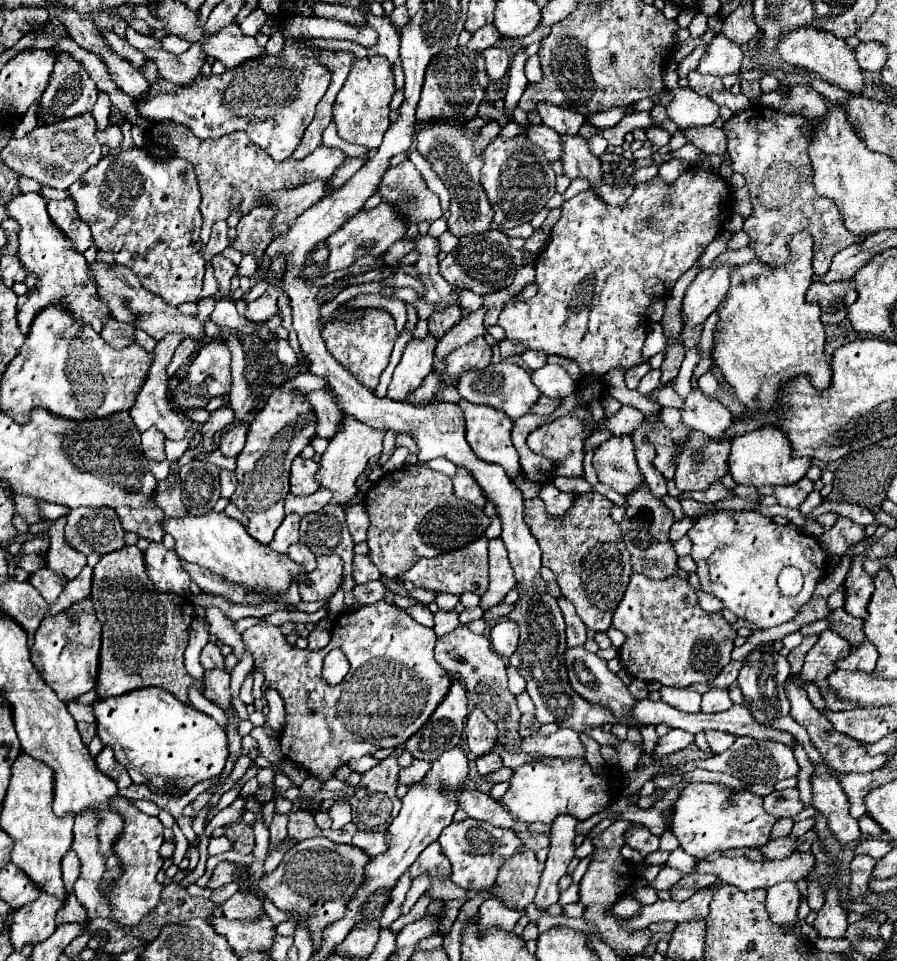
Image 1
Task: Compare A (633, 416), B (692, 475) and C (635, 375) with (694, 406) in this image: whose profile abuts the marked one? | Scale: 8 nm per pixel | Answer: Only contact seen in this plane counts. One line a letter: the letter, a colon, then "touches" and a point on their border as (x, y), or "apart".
A: apart
B: touches (706, 435)
C: apart

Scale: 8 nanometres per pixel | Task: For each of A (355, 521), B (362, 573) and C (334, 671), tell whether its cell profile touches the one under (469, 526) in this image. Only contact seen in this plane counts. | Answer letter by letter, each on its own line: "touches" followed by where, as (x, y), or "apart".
A: touches (369, 519)
B: touches (374, 564)
C: apart

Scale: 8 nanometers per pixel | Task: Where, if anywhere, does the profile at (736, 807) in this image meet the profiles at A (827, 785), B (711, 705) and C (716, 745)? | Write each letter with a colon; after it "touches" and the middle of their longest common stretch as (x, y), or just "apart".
A: apart
B: apart
C: apart

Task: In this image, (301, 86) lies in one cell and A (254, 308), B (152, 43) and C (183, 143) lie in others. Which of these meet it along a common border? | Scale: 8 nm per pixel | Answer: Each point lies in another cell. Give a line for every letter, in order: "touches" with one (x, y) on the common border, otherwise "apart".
A: apart
B: touches (179, 84)
C: touches (226, 134)

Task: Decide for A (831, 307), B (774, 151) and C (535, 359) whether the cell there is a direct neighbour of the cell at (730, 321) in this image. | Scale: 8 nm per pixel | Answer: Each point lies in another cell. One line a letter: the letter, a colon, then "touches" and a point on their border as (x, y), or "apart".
A: touches (814, 303)
B: touches (789, 251)
C: apart

